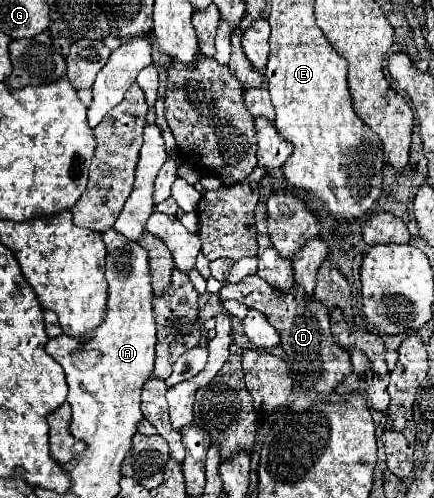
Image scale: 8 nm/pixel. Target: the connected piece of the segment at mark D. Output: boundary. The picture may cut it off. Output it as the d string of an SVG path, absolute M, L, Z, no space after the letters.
M249 275L241 283L225 283L223 289L219 291L219 299L221 301L237 299L239 303L245 303L247 307L259 309L267 317L267 321L281 335L281 347L287 353L289 369L301 391L311 391L321 397L329 397L343 383L343 379L351 375L353 365L351 365L349 353L337 347L331 335L327 307L321 303L315 303L313 299L307 299L299 285L293 285L293 289L287 295L283 295L281 291L261 281L261 277Z

